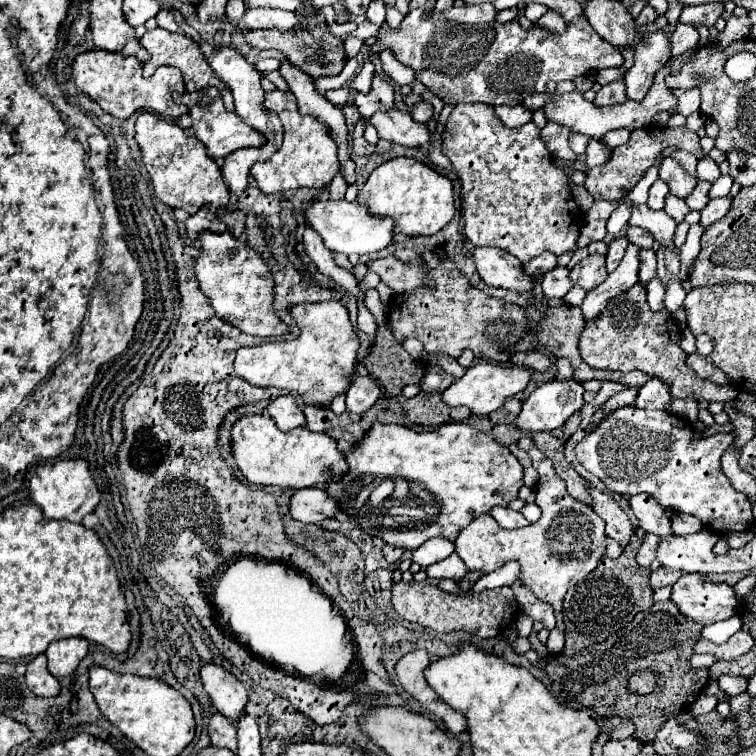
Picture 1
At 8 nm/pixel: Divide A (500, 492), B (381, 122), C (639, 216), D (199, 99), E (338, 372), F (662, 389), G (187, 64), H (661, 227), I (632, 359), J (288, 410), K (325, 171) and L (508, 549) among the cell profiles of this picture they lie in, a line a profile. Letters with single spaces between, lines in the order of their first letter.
A
B
C H
D
E
F
G
I
J
K
L

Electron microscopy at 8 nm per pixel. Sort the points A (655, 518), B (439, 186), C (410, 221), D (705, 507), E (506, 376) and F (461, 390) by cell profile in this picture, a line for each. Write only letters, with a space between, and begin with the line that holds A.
A
B C
D
E F

